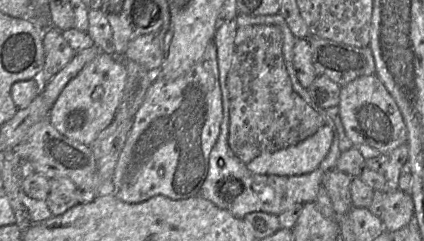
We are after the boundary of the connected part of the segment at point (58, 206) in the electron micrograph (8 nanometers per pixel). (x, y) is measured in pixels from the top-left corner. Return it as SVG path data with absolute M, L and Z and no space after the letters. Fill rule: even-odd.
M69 178L50 179L50 191L46 203L52 215L57 216L71 207L91 201L94 194L85 194Z

